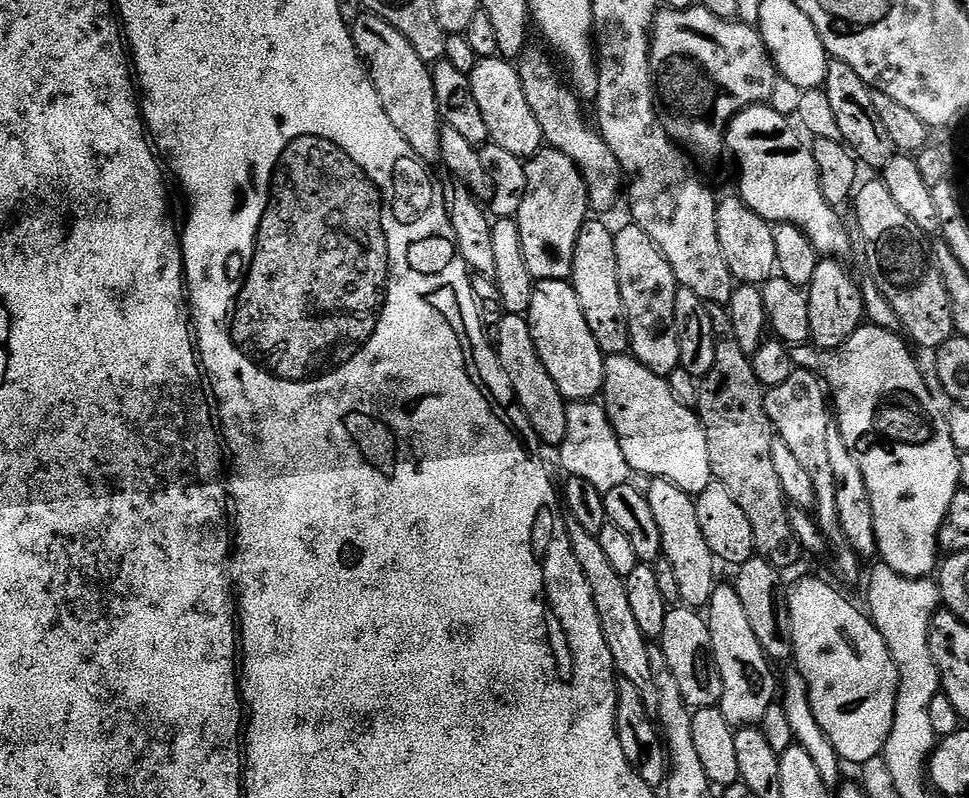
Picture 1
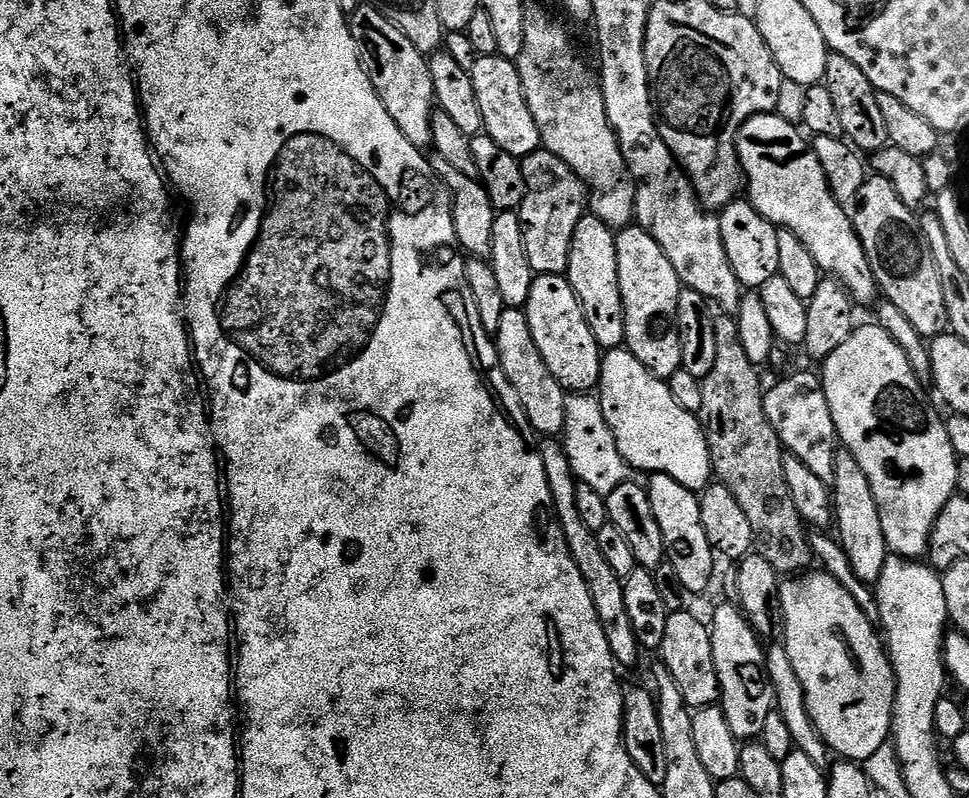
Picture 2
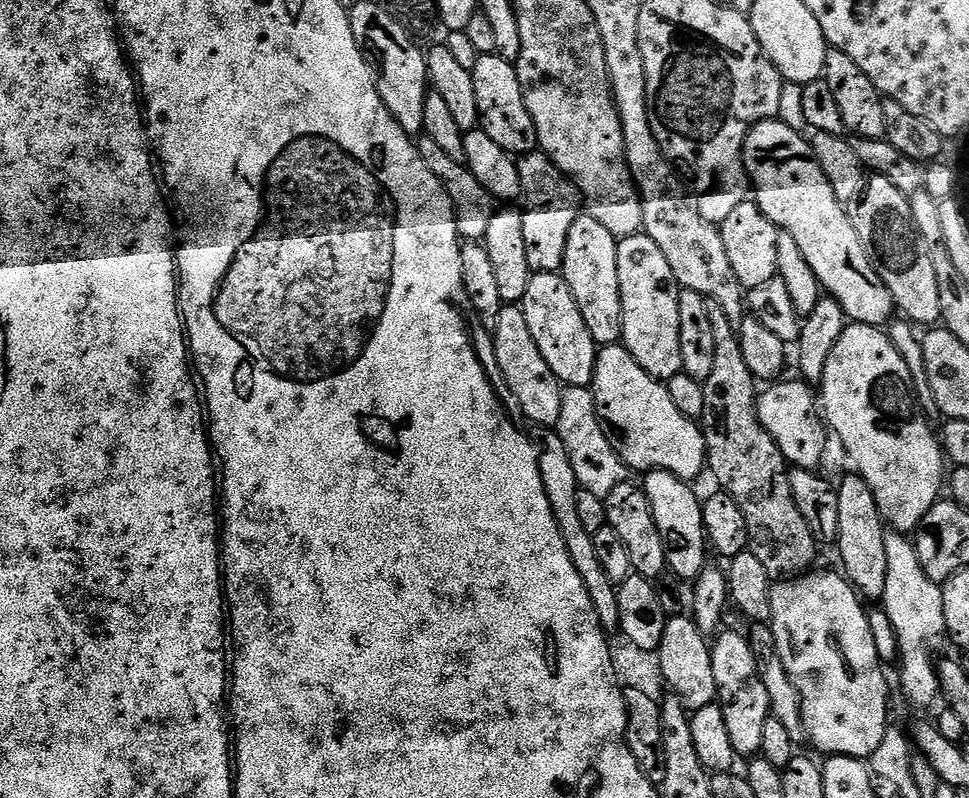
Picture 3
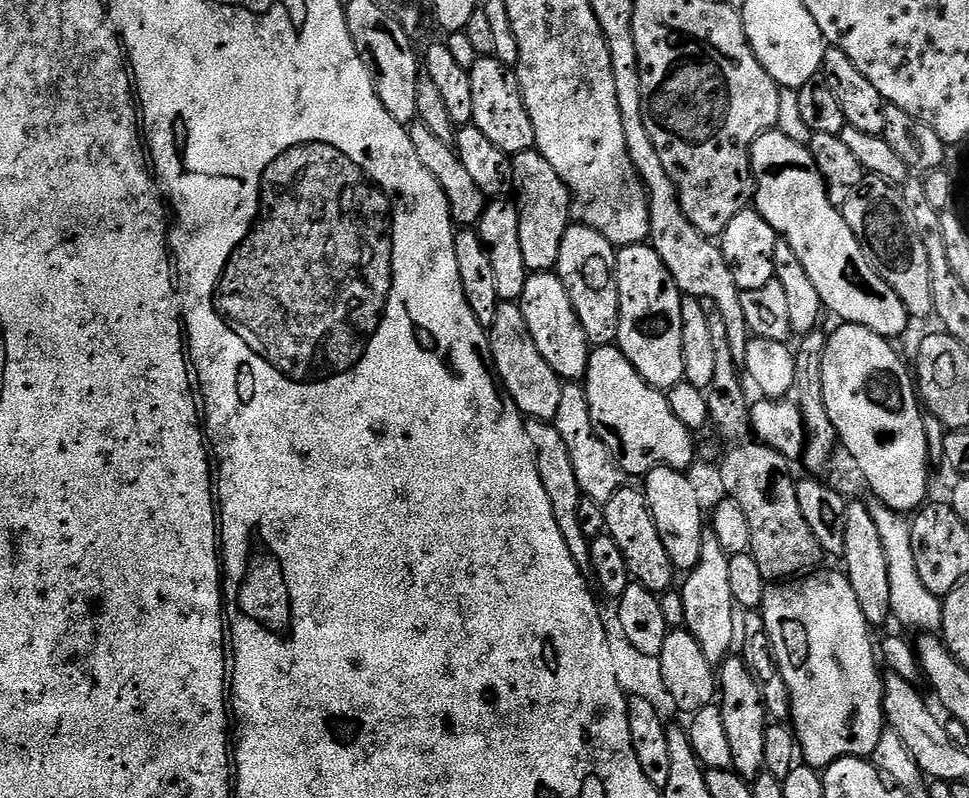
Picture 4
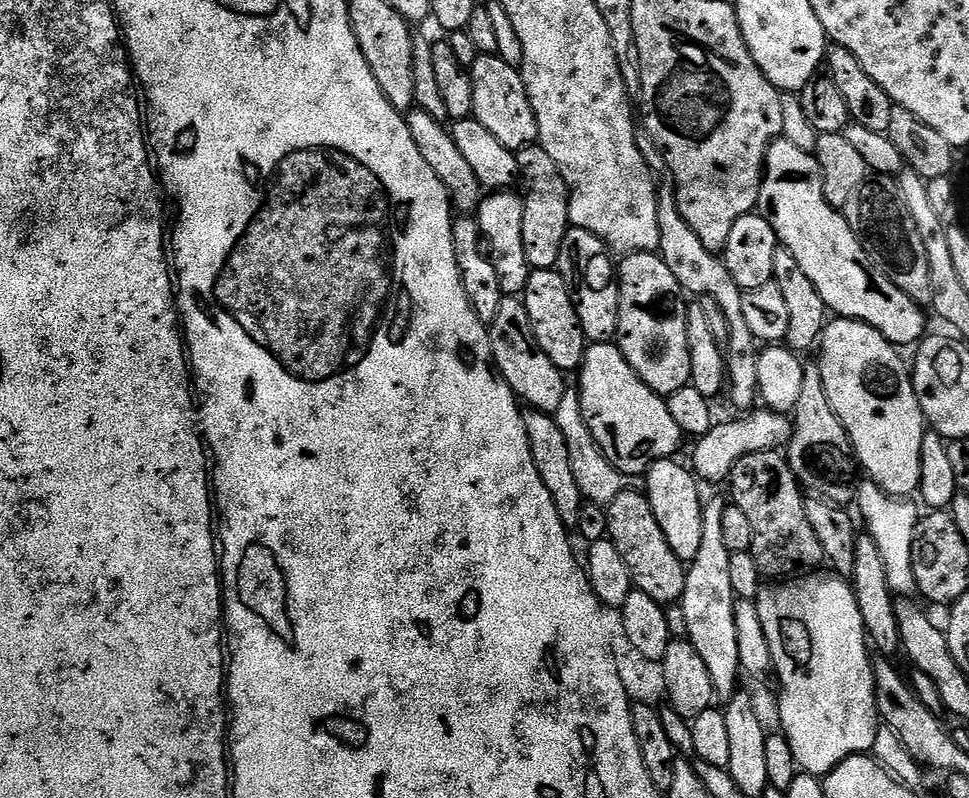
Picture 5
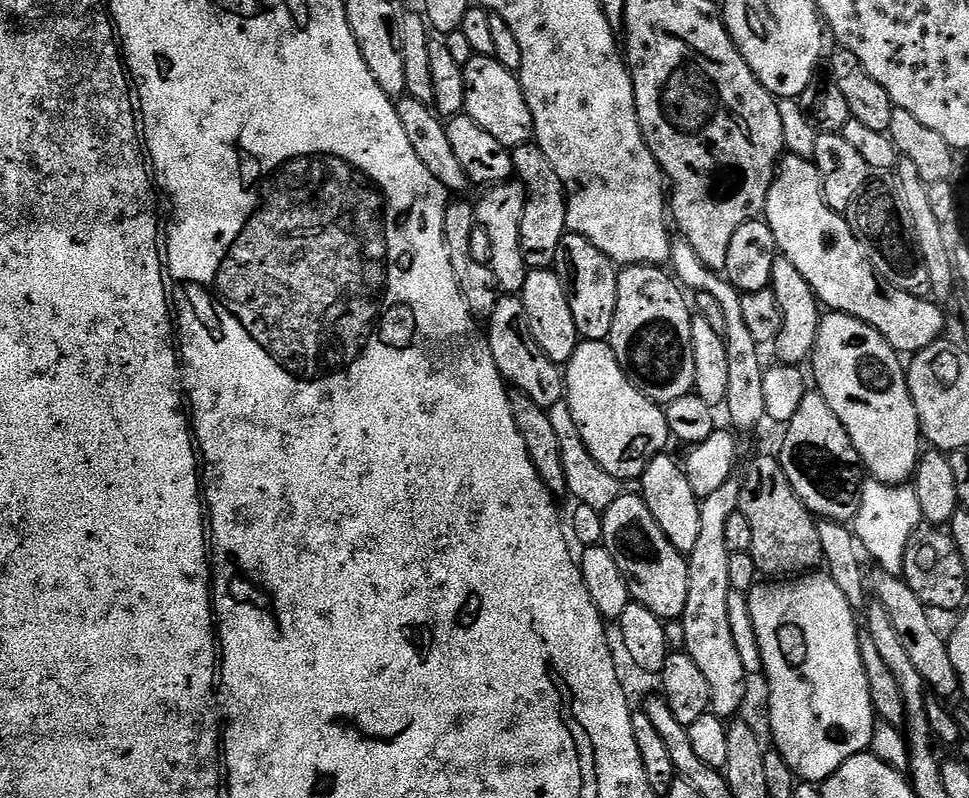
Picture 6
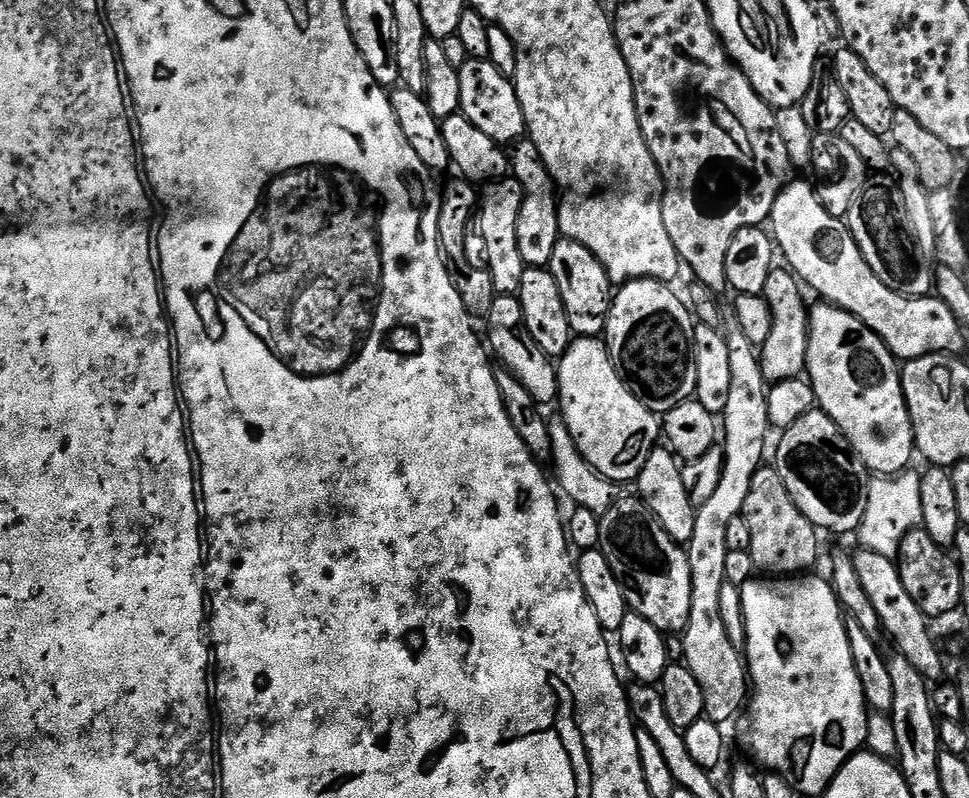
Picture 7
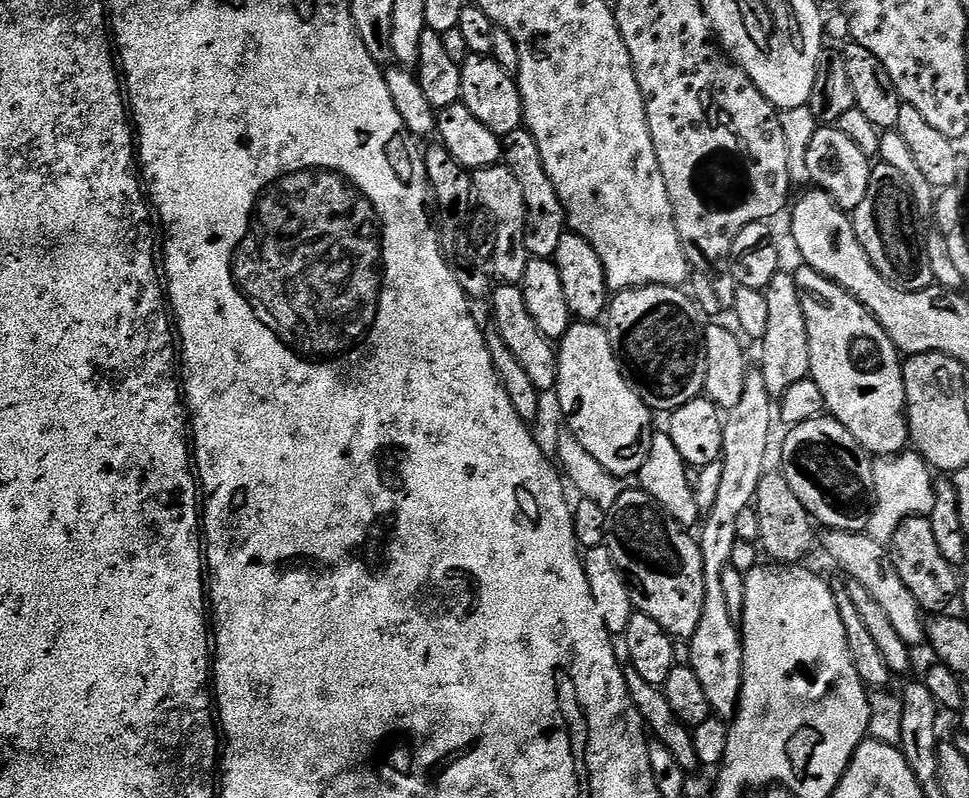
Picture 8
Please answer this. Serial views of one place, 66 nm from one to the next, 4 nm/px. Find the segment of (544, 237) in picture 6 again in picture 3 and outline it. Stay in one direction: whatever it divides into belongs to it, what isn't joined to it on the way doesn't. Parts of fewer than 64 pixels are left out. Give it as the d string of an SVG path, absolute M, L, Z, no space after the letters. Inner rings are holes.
M525 152L518 163L522 204L525 204L522 234L526 234L526 262L530 262L533 272L560 272L564 266L570 226L574 226L576 217L582 212L582 197L575 184L562 174L562 170L558 170L558 166L554 166L545 152Z

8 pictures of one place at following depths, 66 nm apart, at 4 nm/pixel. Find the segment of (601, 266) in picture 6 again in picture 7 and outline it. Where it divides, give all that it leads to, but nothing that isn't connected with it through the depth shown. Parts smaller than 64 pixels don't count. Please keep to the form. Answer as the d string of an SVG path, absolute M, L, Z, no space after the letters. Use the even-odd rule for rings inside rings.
M562 238L554 246L550 271L562 290L562 302L566 306L573 333L577 337L599 337L608 321L614 295L614 285L602 262L590 250L586 250L582 242Z

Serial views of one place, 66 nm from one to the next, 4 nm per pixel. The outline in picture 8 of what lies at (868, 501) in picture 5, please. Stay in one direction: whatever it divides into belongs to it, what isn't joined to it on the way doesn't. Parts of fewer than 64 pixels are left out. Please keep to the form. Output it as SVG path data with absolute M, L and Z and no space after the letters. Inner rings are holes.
M905 450L894 456L882 456L873 459L872 469L874 470L874 490L876 491L876 502L872 509L872 521L868 523L866 529L869 536L878 541L891 541L894 530L904 521L906 516L922 516L930 508L930 465L926 463L919 452L915 450Z

